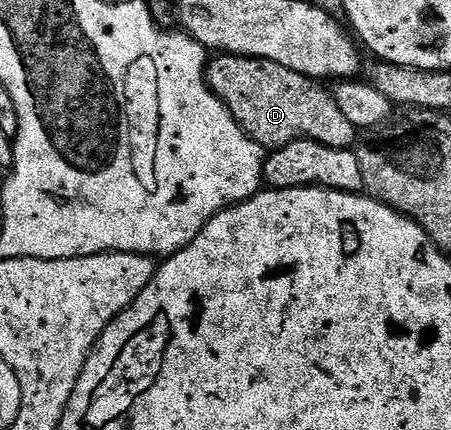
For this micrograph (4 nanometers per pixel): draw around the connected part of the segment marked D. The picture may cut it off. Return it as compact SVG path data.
M220 54L209 63L206 73L212 93L227 106L230 114L242 126L244 133L265 150L275 150L295 140L322 142L322 146L352 148L358 140L358 130L338 110L338 102L323 83L286 70L278 62L259 60L256 56Z

